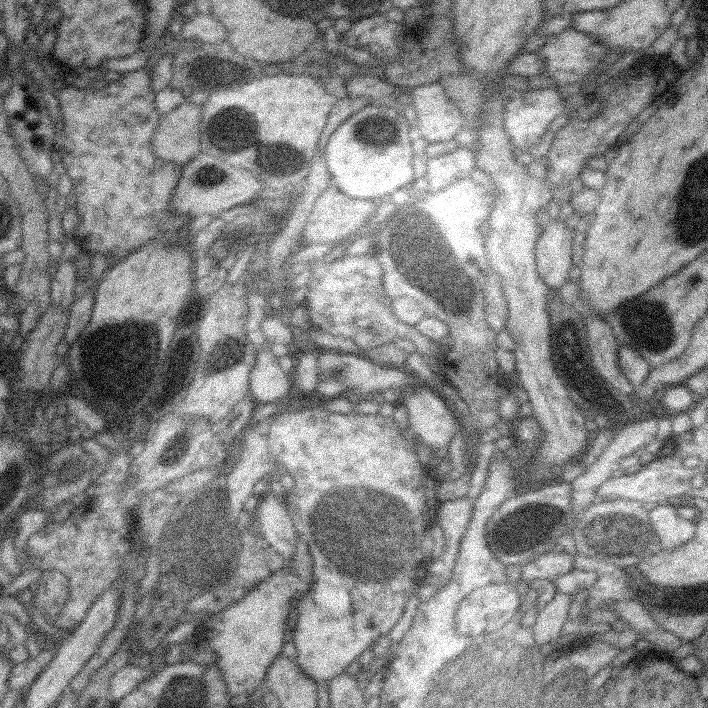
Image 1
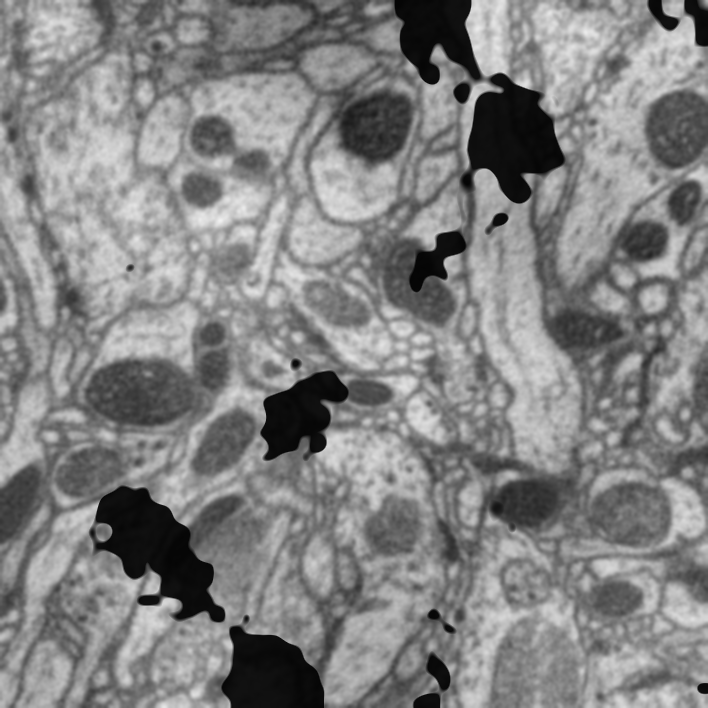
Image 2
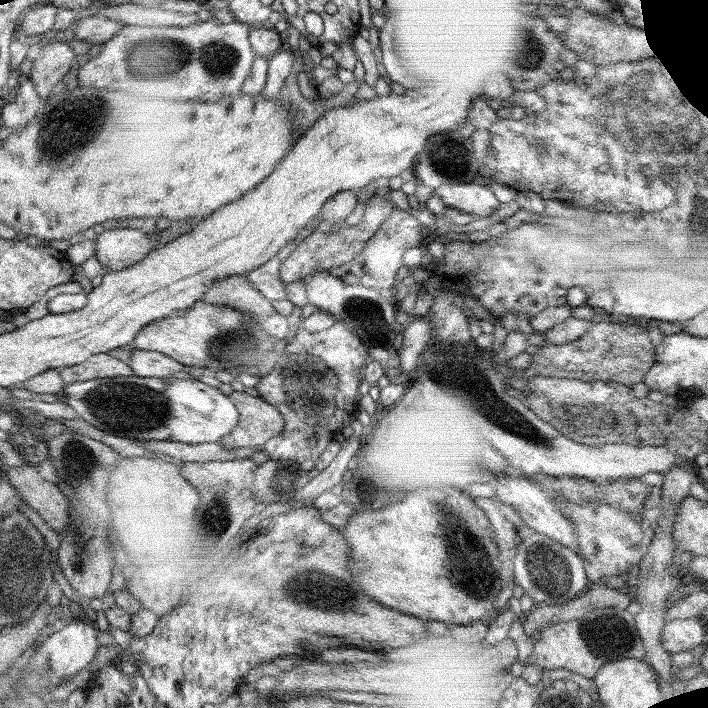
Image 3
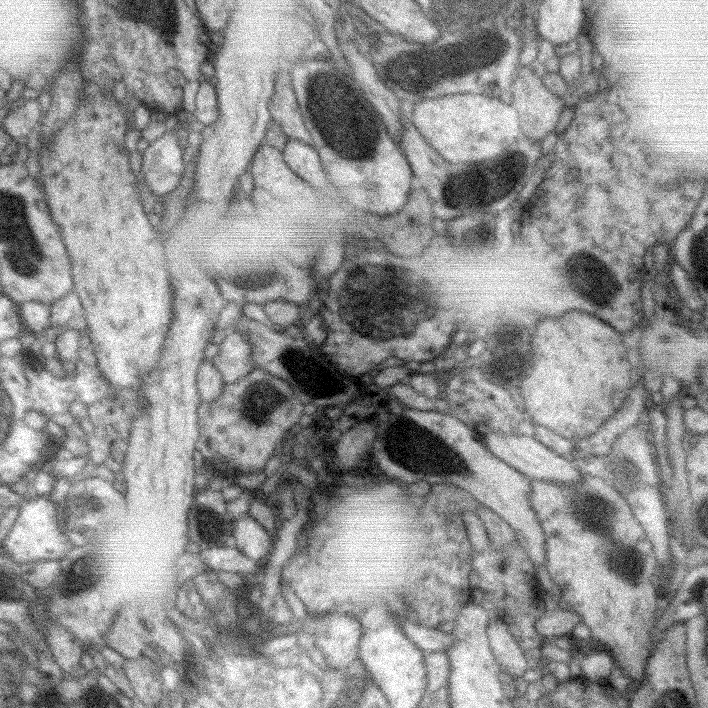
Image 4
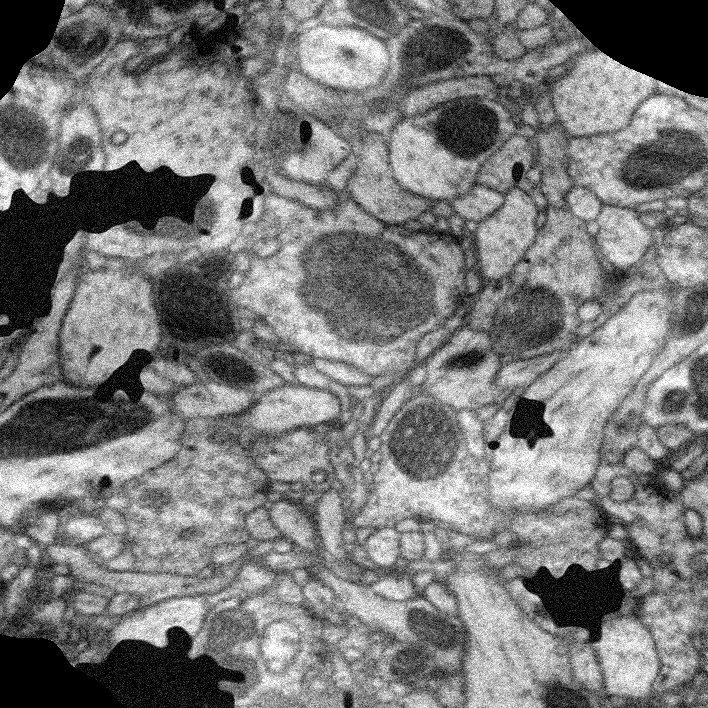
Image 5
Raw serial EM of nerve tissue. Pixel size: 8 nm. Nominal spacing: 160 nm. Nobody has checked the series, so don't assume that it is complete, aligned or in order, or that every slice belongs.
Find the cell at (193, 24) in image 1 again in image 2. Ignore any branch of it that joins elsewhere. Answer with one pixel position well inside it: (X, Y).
(188, 31)

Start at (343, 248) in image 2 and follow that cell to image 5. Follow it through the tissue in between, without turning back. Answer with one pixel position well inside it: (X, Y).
(375, 191)

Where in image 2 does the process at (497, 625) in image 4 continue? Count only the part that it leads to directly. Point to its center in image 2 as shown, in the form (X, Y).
(178, 702)

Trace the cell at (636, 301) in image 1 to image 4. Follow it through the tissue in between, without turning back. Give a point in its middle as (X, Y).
(5, 215)

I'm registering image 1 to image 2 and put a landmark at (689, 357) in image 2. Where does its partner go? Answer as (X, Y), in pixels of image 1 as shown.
(703, 443)

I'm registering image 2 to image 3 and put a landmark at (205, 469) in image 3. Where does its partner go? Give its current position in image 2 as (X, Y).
(275, 167)

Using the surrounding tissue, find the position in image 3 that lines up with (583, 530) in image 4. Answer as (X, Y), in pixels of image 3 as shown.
(588, 508)

